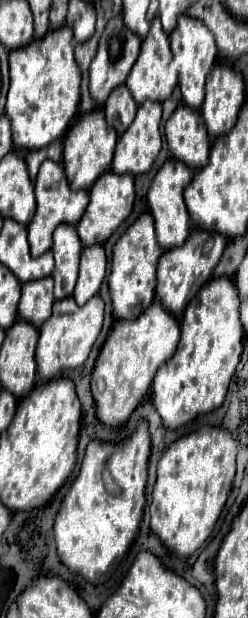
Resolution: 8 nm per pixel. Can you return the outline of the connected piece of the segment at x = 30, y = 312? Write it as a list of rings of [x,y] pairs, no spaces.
[[[53,277],[23,283],[19,317],[31,321],[35,327],[41,327],[41,321],[45,321],[51,315],[53,301]]]

